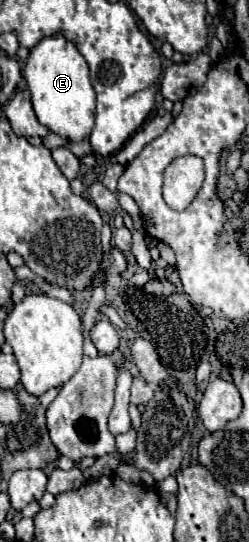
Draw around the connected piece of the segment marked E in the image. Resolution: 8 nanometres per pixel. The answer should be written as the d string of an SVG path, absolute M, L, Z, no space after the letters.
M62 35L42 39L30 51L30 57L24 67L24 79L32 93L36 117L44 127L74 143L88 139L94 127L96 93L90 83L88 65L74 43L66 41Z

